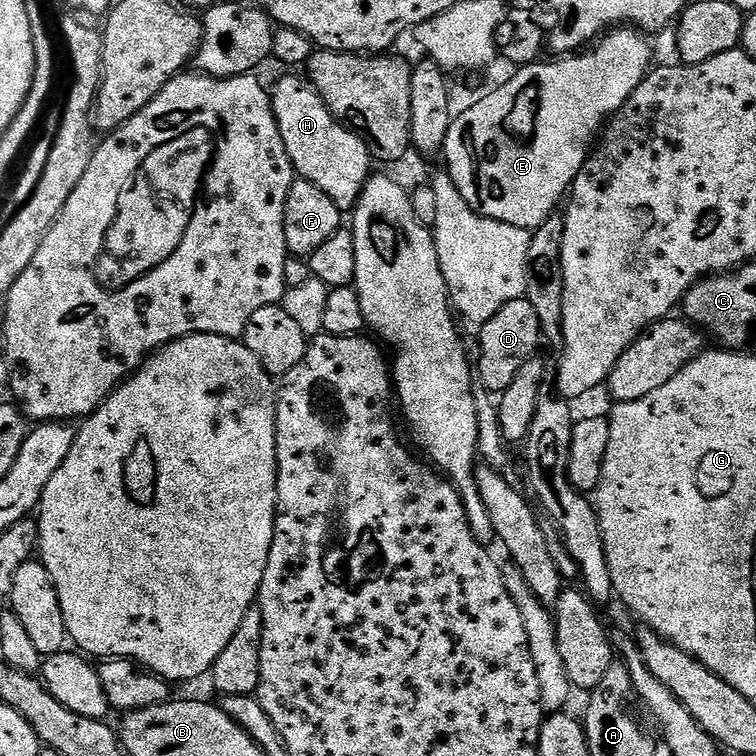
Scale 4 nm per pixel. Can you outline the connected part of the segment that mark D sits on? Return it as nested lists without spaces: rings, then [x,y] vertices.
[[[528,299],[506,302],[490,322],[486,322],[479,329],[478,341],[482,350],[481,364],[478,367],[478,376],[486,386],[486,390],[499,394],[514,382],[514,374],[526,366],[528,360],[537,355],[536,347],[542,344],[540,323],[534,306],[530,306]]]

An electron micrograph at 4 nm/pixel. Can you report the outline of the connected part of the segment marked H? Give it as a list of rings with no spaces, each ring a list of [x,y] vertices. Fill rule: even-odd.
[[[300,74],[284,75],[288,76],[271,85],[270,95],[274,118],[278,122],[282,142],[286,142],[286,154],[290,154],[292,168],[299,179],[314,182],[318,190],[334,201],[334,206],[341,210],[355,209],[374,167],[366,142],[332,117],[311,80]]]

